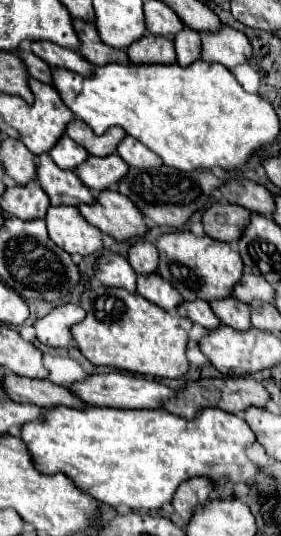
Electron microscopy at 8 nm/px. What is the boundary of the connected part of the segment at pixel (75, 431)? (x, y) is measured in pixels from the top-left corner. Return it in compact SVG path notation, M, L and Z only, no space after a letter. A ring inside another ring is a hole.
M56 406L46 412L44 422L28 422L20 428L20 438L28 446L38 470L42 472L64 472L74 478L74 484L108 504L116 510L136 510L136 512L158 512L164 504L172 502L178 486L190 478L204 476L214 482L216 498L234 498L234 486L238 482L250 482L258 476L260 466L246 456L246 448L256 444L256 436L244 418L224 412L220 408L208 408L196 420L184 420L166 410L116 410L116 408L96 408L74 410L66 406ZM226 478L226 484L218 480Z

